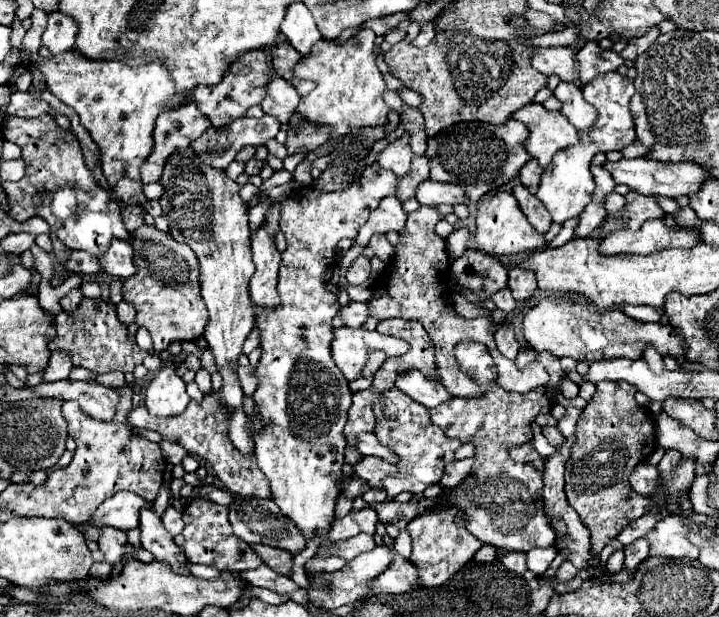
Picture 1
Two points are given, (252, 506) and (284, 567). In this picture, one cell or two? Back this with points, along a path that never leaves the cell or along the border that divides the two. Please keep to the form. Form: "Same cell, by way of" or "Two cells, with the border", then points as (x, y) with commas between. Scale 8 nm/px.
Two cells, with the border (251, 546), (252, 544), (270, 545), (271, 547), (284, 549), (289, 551), (289, 553), (294, 554)

